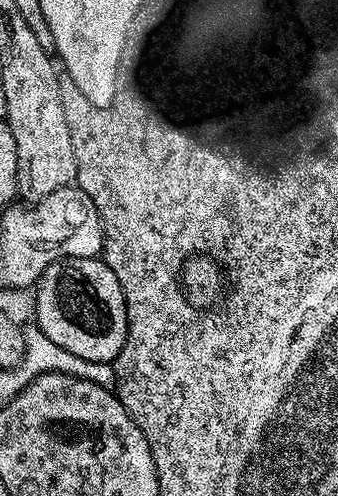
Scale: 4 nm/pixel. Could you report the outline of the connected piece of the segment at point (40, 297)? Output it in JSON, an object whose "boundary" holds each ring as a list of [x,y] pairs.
{"boundary":[[[99,257],[94,259],[59,259],[57,262],[51,263],[47,266],[45,273],[41,273],[38,283],[36,283],[33,288],[33,294],[35,294],[34,326],[39,327],[41,333],[45,333],[45,337],[49,337],[49,341],[53,341],[53,345],[61,345],[61,349],[69,349],[69,353],[74,353],[76,357],[85,357],[85,361],[101,361],[102,363],[114,364],[116,357],[121,353],[121,349],[127,340],[129,312],[121,281],[117,281],[115,271],[109,269],[109,265],[106,261]]]}

